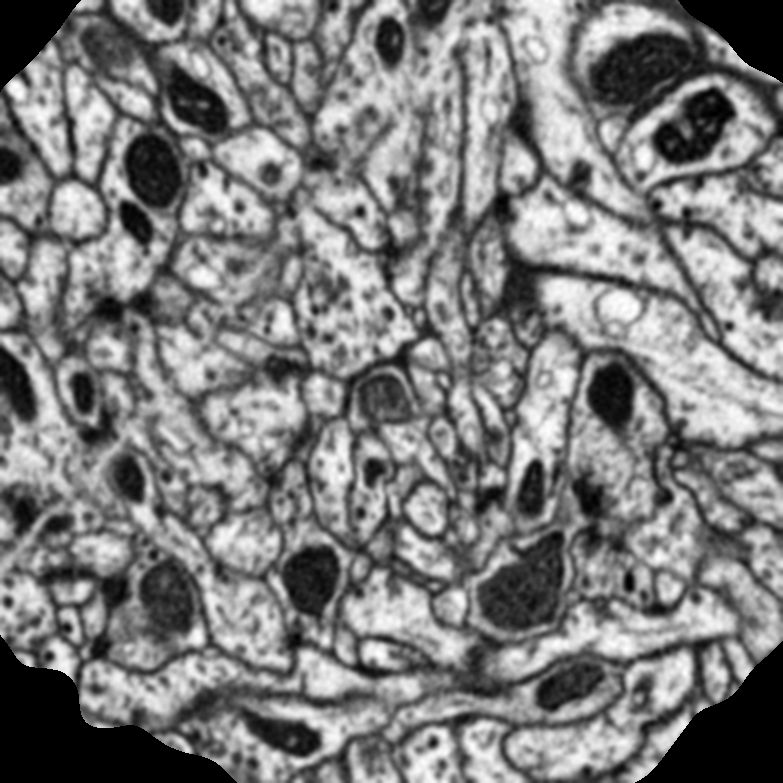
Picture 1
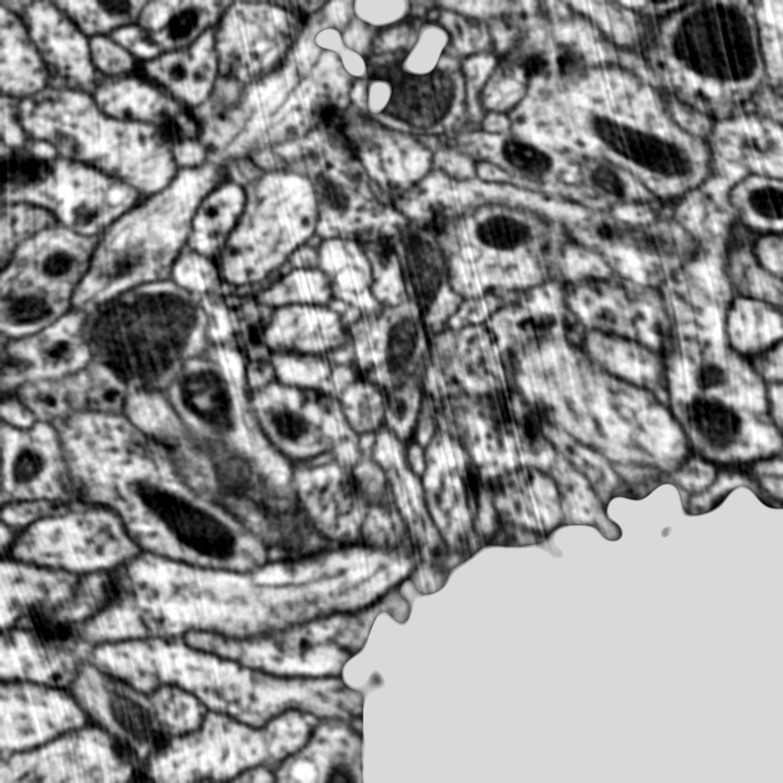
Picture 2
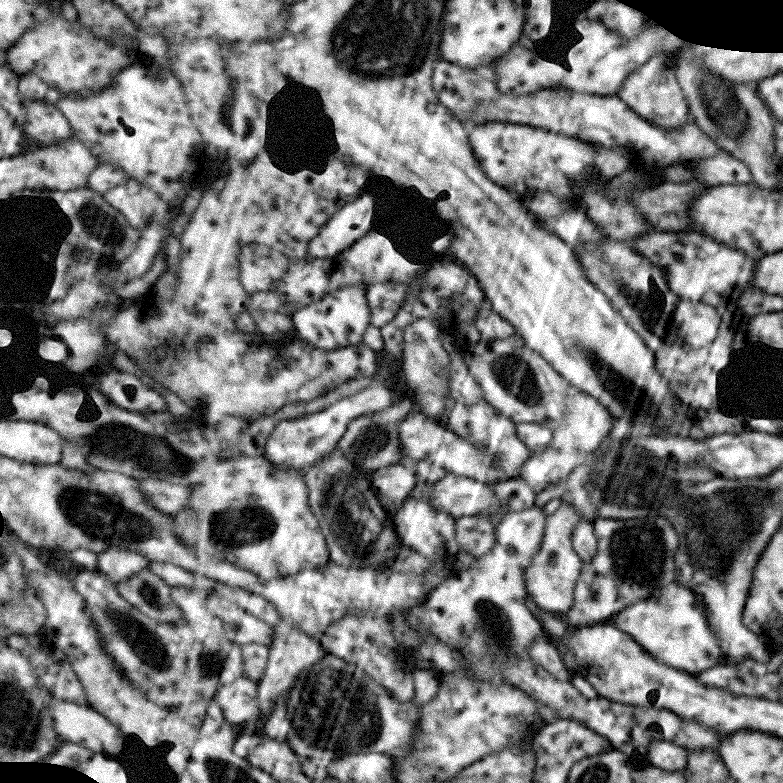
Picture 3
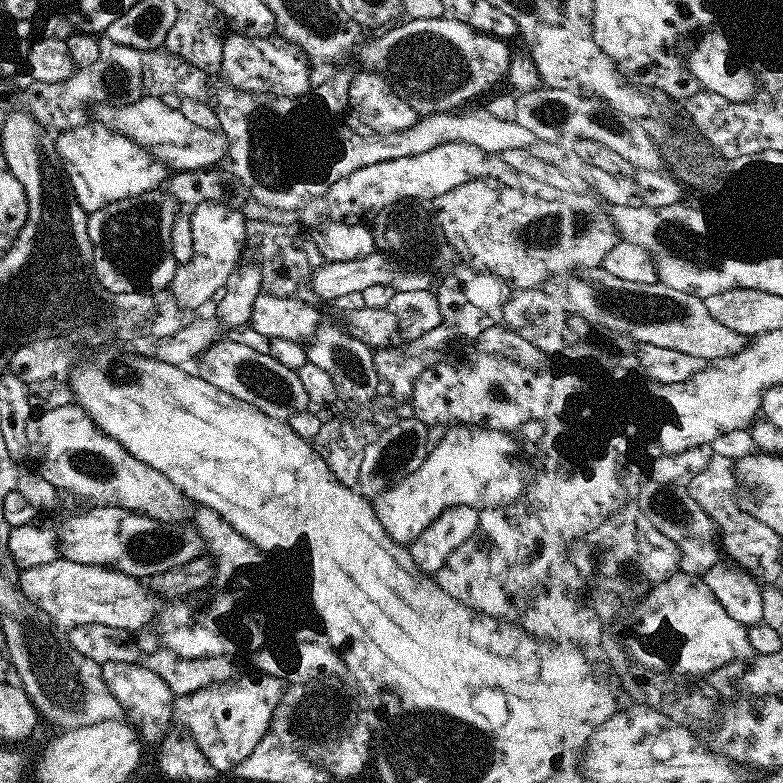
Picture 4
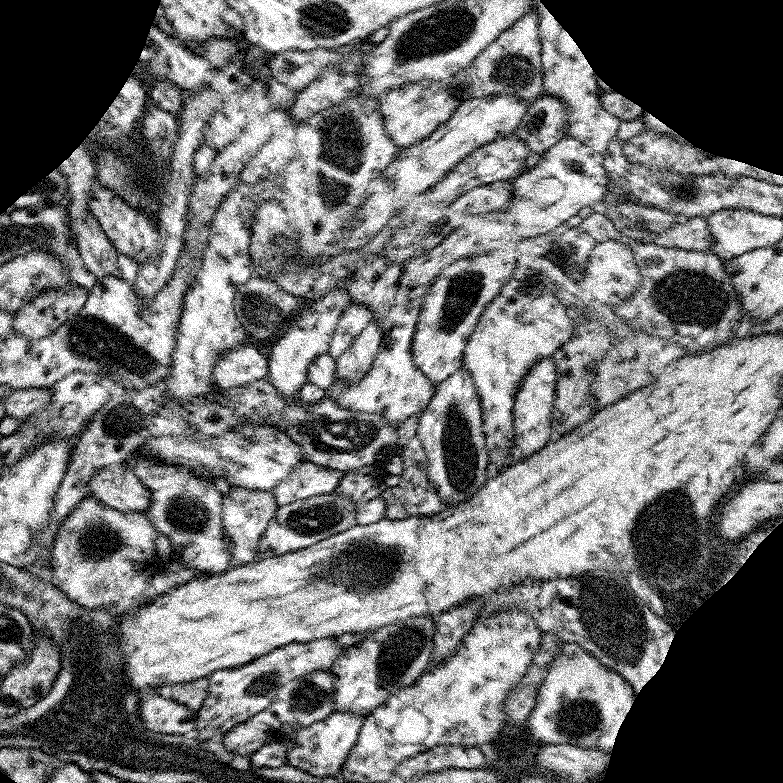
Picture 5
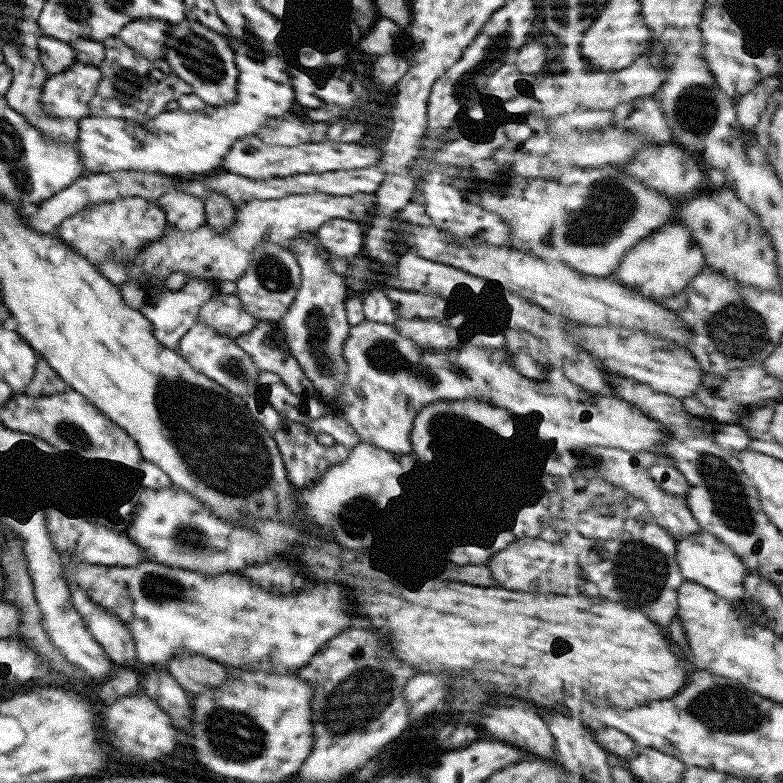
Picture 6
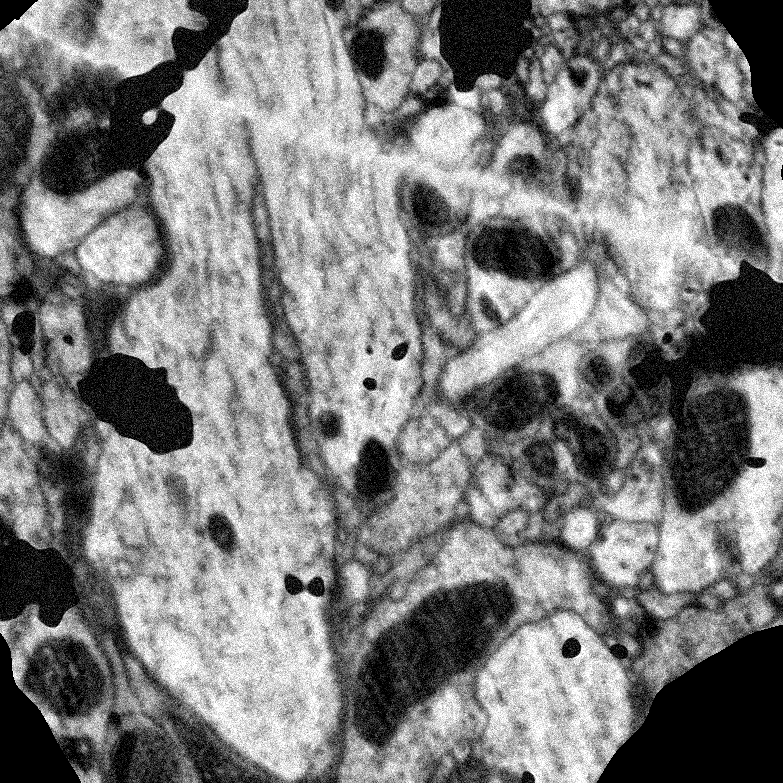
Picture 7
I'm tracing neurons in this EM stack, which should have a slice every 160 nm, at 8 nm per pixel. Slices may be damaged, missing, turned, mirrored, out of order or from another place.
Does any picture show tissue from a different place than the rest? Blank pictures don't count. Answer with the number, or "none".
7

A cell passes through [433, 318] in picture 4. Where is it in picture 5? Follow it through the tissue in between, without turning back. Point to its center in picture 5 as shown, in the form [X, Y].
[354, 320]

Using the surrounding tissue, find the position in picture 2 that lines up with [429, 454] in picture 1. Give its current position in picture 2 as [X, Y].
[334, 369]

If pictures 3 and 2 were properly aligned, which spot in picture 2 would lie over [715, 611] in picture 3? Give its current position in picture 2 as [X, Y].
[45, 207]

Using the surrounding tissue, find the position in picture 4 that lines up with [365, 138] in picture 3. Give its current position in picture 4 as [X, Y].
[438, 649]

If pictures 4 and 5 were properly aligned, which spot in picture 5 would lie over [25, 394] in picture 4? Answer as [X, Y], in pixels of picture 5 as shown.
[182, 706]

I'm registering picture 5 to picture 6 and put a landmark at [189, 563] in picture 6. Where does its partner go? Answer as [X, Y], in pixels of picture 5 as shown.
[415, 658]

